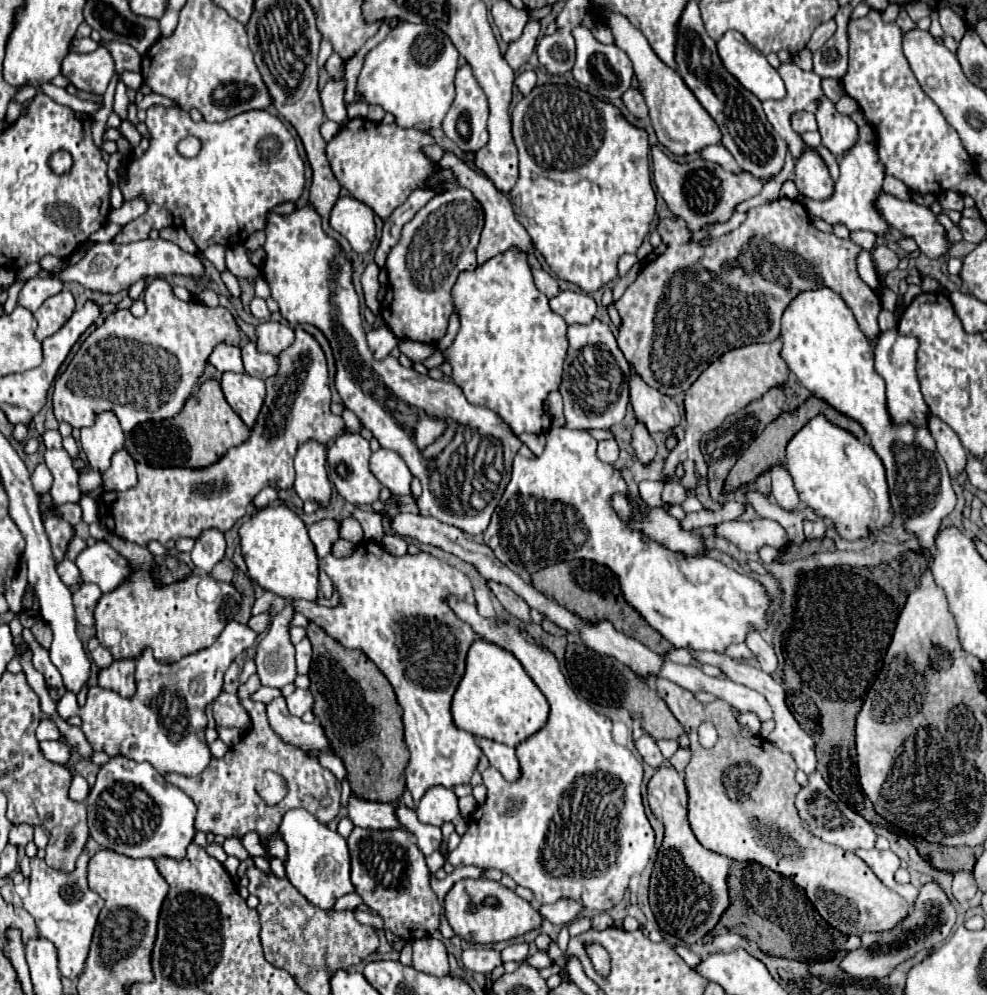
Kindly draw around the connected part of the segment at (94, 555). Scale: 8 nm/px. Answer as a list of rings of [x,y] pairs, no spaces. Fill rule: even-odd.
[[[106,541],[88,545],[74,563],[80,571],[82,581],[98,585],[104,593],[116,589],[130,575],[128,561],[118,555]]]

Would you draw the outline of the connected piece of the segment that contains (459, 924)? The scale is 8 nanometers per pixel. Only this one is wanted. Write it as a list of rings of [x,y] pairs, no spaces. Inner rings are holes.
[[[462,879],[444,897],[444,915],[458,937],[468,943],[498,943],[540,927],[542,917],[528,901],[492,879]]]

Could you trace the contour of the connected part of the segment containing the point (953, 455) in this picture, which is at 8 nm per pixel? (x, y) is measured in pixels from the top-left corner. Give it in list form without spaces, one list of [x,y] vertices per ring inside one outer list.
[[[934,415],[928,417],[928,429],[936,441],[938,453],[944,457],[944,461],[948,465],[950,477],[956,479],[966,469],[966,459],[968,459],[966,449],[962,447],[958,435],[938,417],[934,417]]]

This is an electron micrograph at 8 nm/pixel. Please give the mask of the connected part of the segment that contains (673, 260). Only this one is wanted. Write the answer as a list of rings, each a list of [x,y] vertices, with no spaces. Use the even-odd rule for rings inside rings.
[[[778,198],[772,203],[748,209],[744,223],[716,241],[692,241],[692,231],[678,217],[662,219],[658,223],[658,233],[666,251],[644,265],[636,281],[628,285],[622,299],[616,301],[622,319],[616,341],[620,351],[626,355],[626,361],[660,393],[674,397],[676,393],[686,391],[714,359],[730,349],[778,339],[782,311],[802,289],[818,289],[822,285],[830,287],[852,309],[868,339],[876,337],[880,331],[876,319],[882,309],[880,297],[860,279],[856,269],[856,257],[862,247],[852,239],[838,239],[834,233],[818,231],[797,200]]]

